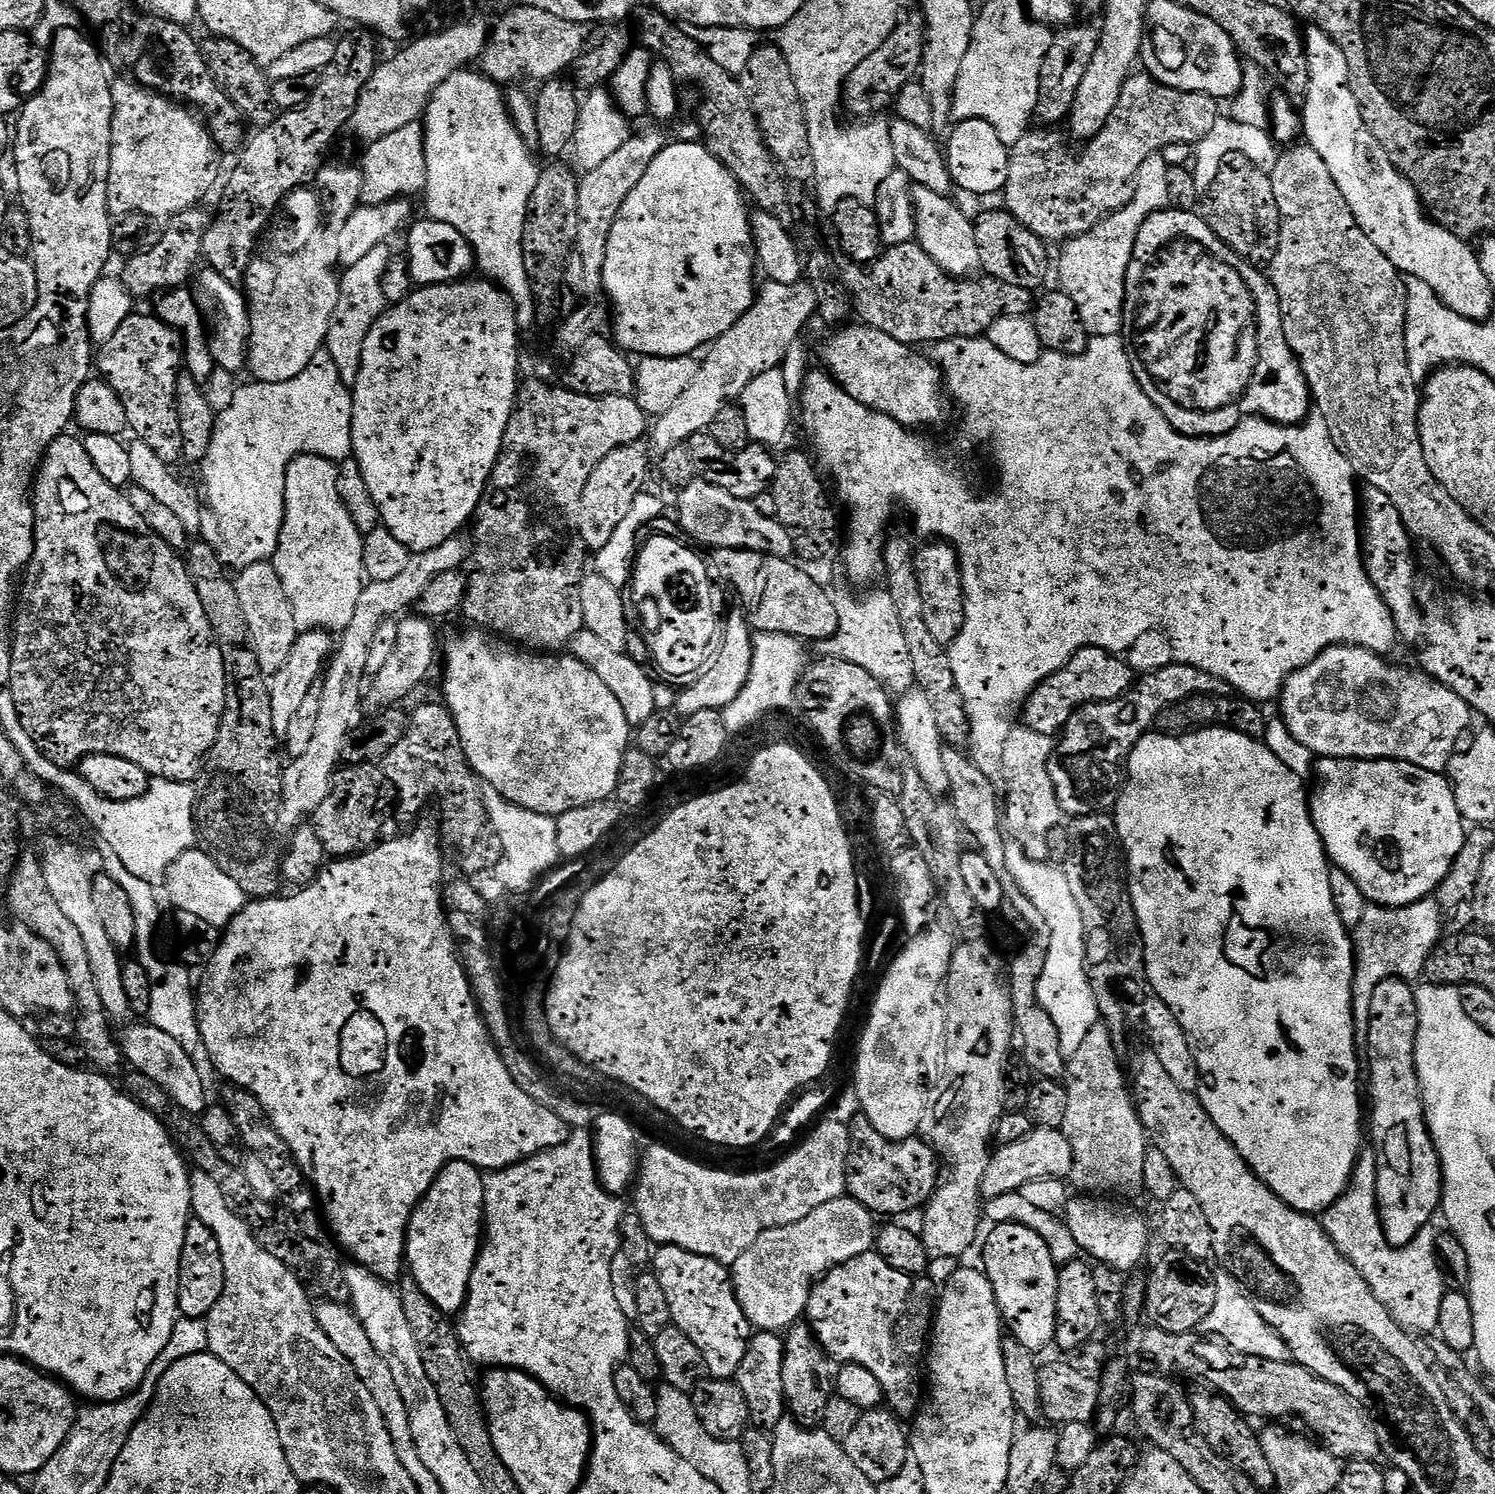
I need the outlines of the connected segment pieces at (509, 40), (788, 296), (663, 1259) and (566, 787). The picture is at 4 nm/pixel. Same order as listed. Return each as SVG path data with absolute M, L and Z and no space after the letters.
M513 7L504 13L504 21L497 28L495 26L490 43L482 55L483 75L501 86L520 82L523 76L528 80L536 80L535 82L563 77L567 73L564 71L567 68L569 71L575 65L586 47L586 32L583 27L570 24L545 10Z
M768 280L761 288L759 285L748 313L738 318L738 322L726 330L726 334L712 341L703 353L704 361L699 362L697 373L682 396L670 410L659 413L660 421L650 439L651 451L656 454L671 452L691 436L707 433L714 418L718 418L718 410L739 401L740 395L754 378L785 363L783 360L795 346L800 331L811 322L812 316L814 320L817 312L816 289L811 283L783 284Z
M673 1244L657 1247L651 1267L658 1282L662 1282L666 1302L670 1302L672 1324L693 1343L705 1373L714 1380L733 1379L738 1366L742 1366L742 1358L746 1358L754 1324L738 1302L731 1271L714 1258L687 1252Z
M468 631L472 632L450 641L445 648L443 645L443 655L445 652L448 657L444 660L444 697L442 700L456 720L456 729L460 735L460 749L464 751L468 765L477 777L483 783L494 786L494 790L498 790L498 794L505 796L512 804L553 818L566 814L566 810L574 810L578 806L586 806L590 802L609 799L618 786L624 753L630 748L630 732L628 736L630 725L622 710L622 702L618 702L618 698L614 698L614 694L610 694L610 686L606 686L606 682L602 682L602 678L598 678L598 674L591 672L582 661L577 660L571 654L529 654L524 650L495 652L488 645L489 637L483 631Z

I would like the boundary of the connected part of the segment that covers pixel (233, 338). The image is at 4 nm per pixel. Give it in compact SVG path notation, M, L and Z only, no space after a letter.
M207 266L201 270L193 277L190 291L203 319L210 325L212 337L208 345L215 365L221 371L223 369L230 374L240 370L242 372L247 367L247 350L251 332L247 299L244 300L243 294L236 288L238 286L224 275Z

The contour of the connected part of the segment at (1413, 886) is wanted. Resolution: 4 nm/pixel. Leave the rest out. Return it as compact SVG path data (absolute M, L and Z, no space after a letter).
M1320 758L1316 763L1316 789L1310 792L1310 807L1312 824L1318 830L1320 841L1324 843L1324 851L1333 865L1336 864L1360 887L1362 895L1376 906L1385 908L1402 908L1431 897L1436 888L1446 878L1454 858L1458 858L1458 850L1462 850L1462 842L1466 835L1466 821L1460 816L1458 803L1455 801L1455 791L1451 783L1441 773L1422 770L1410 762L1401 760L1329 760Z

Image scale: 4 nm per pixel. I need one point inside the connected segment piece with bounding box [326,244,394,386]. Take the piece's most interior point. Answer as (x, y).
(358, 308)

